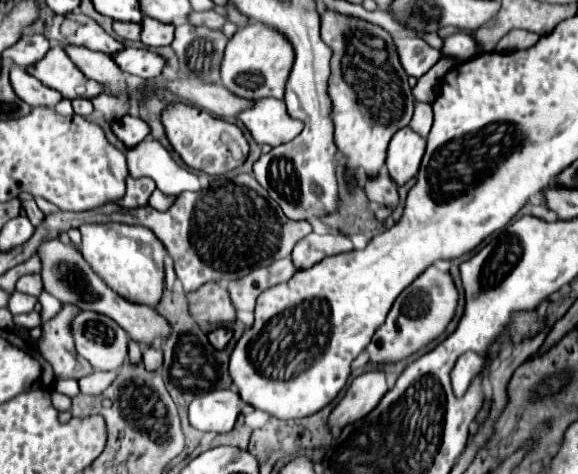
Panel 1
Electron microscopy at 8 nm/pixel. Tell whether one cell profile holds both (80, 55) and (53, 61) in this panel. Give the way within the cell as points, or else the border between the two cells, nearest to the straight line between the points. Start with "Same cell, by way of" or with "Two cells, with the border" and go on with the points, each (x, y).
Two cells, with the border (61, 45), (70, 57), (70, 60), (82, 70), (85, 77), (101, 82), (101, 85), (105, 86), (105, 91)

